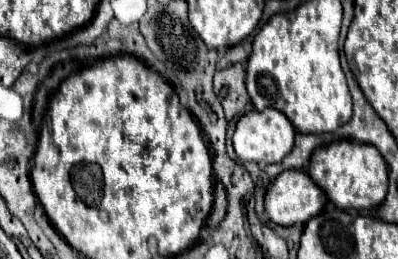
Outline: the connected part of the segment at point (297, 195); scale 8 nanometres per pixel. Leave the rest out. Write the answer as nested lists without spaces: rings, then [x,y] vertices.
[[[302,170],[282,172],[266,190],[264,208],[268,218],[280,226],[306,224],[326,204],[324,190]]]

